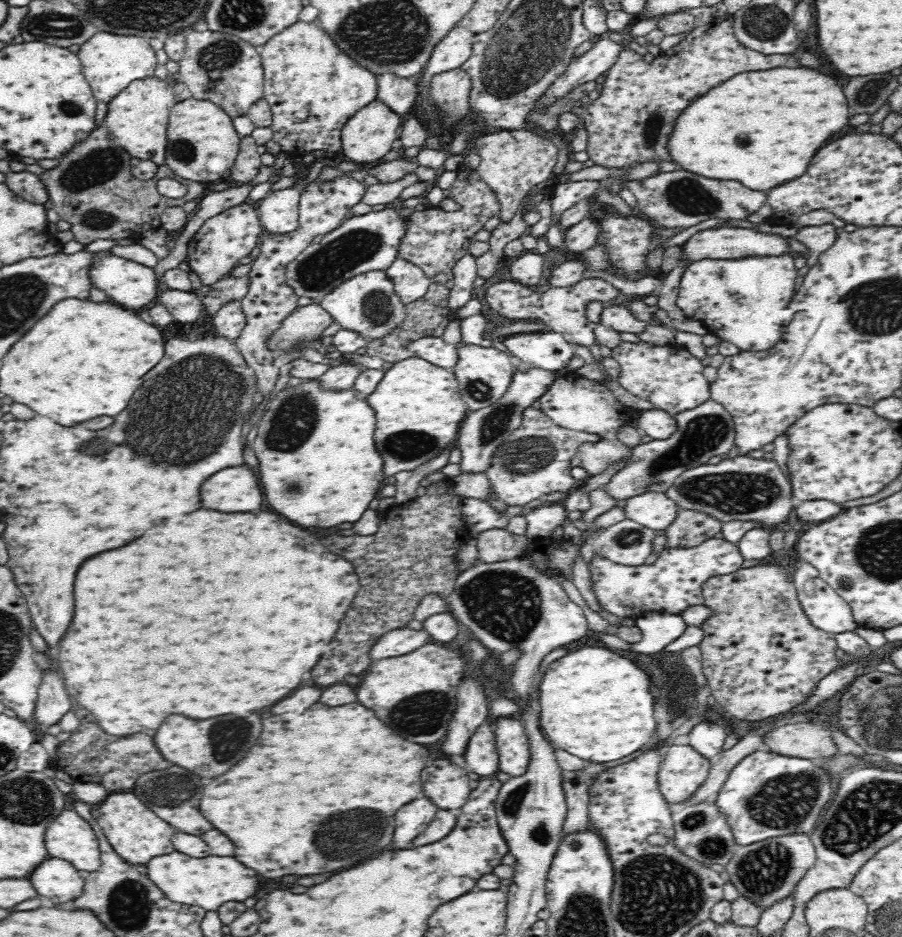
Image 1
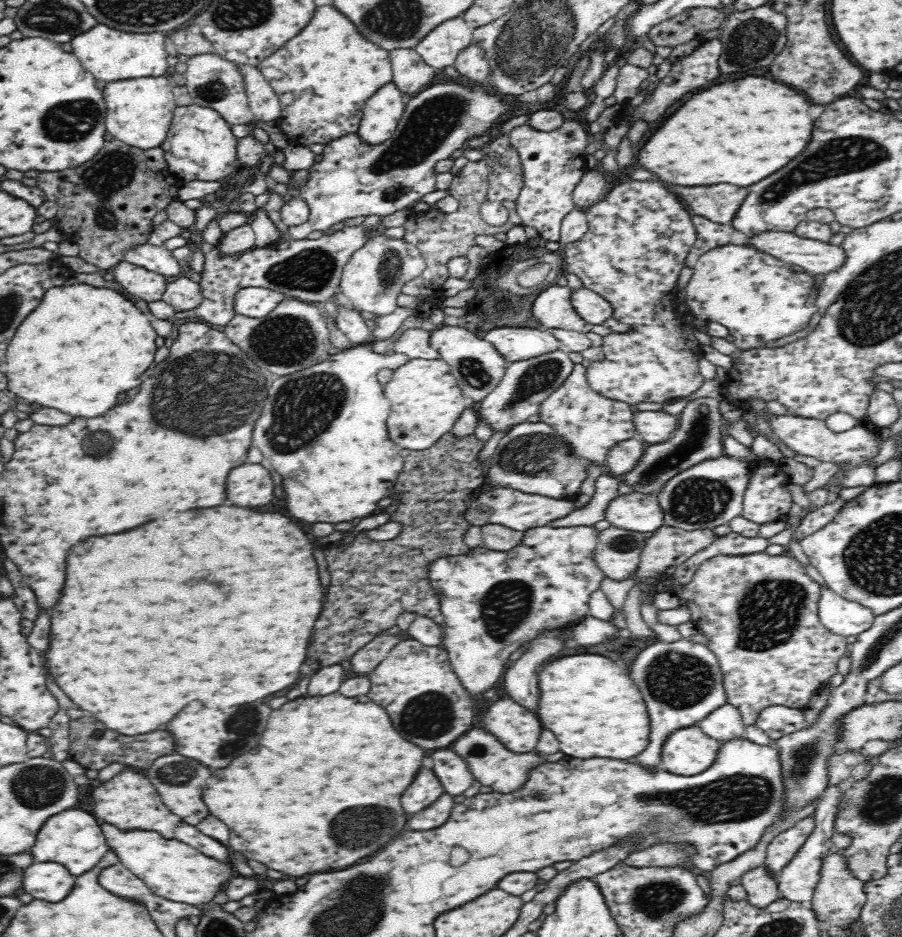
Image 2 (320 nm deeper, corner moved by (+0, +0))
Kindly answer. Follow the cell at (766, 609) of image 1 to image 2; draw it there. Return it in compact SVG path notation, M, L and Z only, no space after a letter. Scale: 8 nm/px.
M765 551L754 554L720 554L700 564L694 578L692 578L692 582L686 583L686 586L683 586L677 592L677 595L680 597L681 604L690 609L691 621L710 640L707 647L714 651L719 660L723 672L723 687L728 697L728 703L735 706L742 713L742 719L744 719L746 726L754 725L758 715L766 709L766 706L780 704L794 707L794 709L803 709L810 702L810 699L816 693L821 692L828 684L828 680L836 674L838 661L848 655L850 645L846 643L846 637L835 635L819 619L818 601L820 600L821 586L806 573L806 567L796 561L794 557L784 554L770 555Z

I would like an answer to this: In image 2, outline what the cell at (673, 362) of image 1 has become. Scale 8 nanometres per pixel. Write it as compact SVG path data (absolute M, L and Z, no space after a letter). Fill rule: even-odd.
M633 179L614 186L600 202L586 207L584 211L589 230L577 242L562 246L564 259L560 262L560 269L578 276L584 287L610 302L612 318L623 325L630 324L632 330L638 330L638 336L610 334L603 338L601 350L604 358L592 361L592 365L587 368L586 377L590 388L602 397L626 402L633 408L641 402L665 403L690 396L705 381L699 372L703 347L694 335L695 328L682 322L676 310L681 298L678 277L697 240L693 215L677 194L672 194L660 182ZM640 346L650 346L652 352L640 352Z

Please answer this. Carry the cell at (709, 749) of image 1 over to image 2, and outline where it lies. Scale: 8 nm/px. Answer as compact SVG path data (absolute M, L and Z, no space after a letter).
M730 703L714 710L697 724L704 731L704 734L710 736L710 739L717 739L722 743L743 737L747 728L744 719L742 719L742 713Z

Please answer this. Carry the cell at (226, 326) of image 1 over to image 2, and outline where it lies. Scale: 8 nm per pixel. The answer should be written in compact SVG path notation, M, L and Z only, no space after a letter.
M266 287L241 288L236 294L236 304L233 308L238 314L250 318L262 318L270 311L276 310L280 302L284 302L285 296L277 290Z

